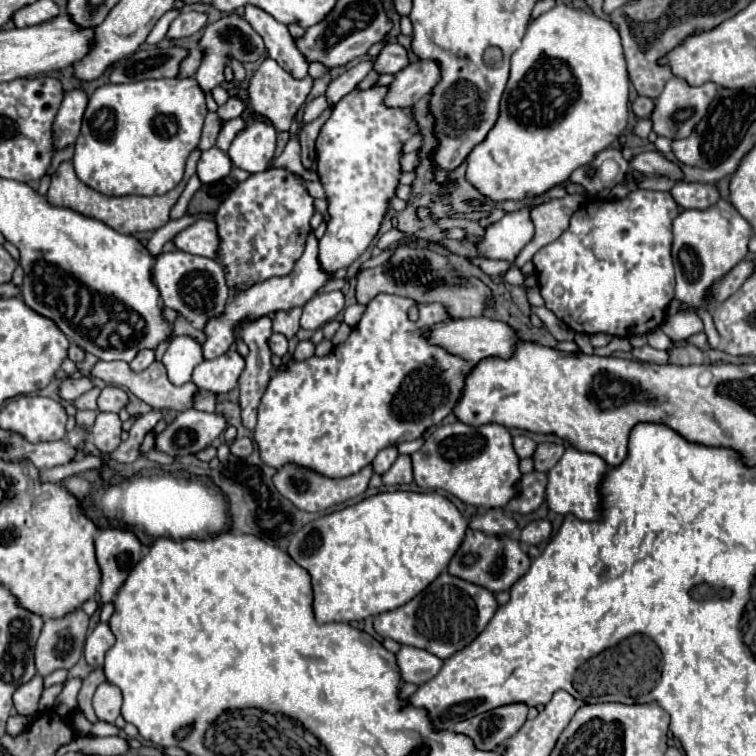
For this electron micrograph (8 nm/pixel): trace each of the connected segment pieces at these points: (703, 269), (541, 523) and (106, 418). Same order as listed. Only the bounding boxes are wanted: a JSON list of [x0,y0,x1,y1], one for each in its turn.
[[672,198,752,312],[520,520,552,546],[92,412,122,454]]

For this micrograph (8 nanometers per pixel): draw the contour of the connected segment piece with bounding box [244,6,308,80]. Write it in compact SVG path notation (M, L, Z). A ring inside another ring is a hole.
M256 6L244 8L244 20L262 36L270 58L274 58L292 76L298 76L298 80L308 76L308 62L294 46L294 40L284 24Z

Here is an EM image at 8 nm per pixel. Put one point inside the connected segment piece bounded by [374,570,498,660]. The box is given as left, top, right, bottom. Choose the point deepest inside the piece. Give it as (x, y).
(450, 613)

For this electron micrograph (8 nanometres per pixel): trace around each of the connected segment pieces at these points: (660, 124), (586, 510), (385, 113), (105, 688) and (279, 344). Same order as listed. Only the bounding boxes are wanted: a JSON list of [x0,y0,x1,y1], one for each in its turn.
[[650,78,718,140],[546,448,608,520],[316,86,416,274],[92,682,122,724],[268,334,288,356]]

